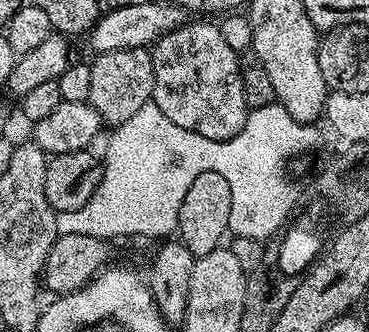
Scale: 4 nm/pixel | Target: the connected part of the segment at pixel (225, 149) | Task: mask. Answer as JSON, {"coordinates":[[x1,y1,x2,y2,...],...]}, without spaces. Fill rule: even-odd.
{"coordinates":[[272,103,250,110,240,136,214,142,213,139,187,130,187,141,199,141,199,149,207,149,207,165,199,165,199,170,217,171,217,175,225,175,236,206,244,205,248,219,255,221,250,230,254,240,266,243,276,236,275,232,279,228,282,230,288,224,287,216,295,209,299,189,287,174,287,164,298,153,318,147,319,133,315,128,314,124,293,119,293,115,289,115,283,105]]}

